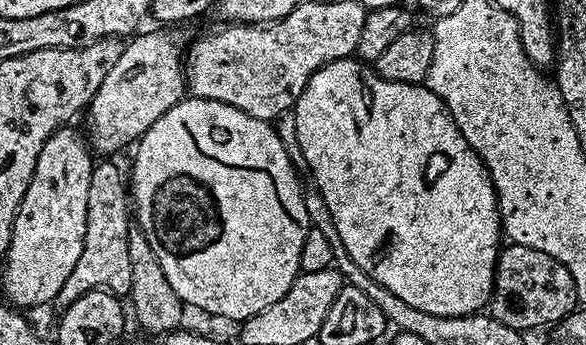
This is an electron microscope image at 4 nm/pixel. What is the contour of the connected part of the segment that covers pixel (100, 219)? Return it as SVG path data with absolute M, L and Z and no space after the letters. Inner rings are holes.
M93 163L90 174L90 190L86 194L86 234L84 249L78 254L78 263L70 270L62 290L58 290L54 304L63 310L82 294L101 288L103 292L115 292L124 298L131 293L130 286L130 188L126 176L116 164Z

